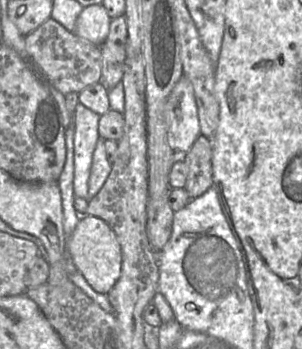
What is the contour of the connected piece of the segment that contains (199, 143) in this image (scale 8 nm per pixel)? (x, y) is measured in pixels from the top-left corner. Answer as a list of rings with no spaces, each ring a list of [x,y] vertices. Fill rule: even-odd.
[[[200,134],[185,153],[188,175],[184,189],[191,198],[205,193],[213,185],[212,138]]]

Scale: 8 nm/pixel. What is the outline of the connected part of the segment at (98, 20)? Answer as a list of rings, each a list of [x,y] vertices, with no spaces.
[[[102,4],[83,8],[76,21],[75,34],[95,45],[102,45],[110,30],[111,18]]]

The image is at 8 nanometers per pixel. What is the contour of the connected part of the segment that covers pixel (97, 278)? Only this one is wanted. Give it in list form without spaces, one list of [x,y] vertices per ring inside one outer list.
[[[86,215],[79,220],[71,235],[66,237],[66,250],[77,270],[96,292],[107,294],[119,279],[122,267],[121,247],[116,234],[103,219]]]

